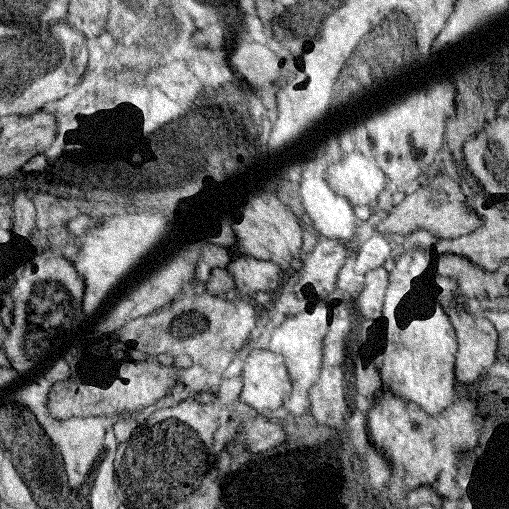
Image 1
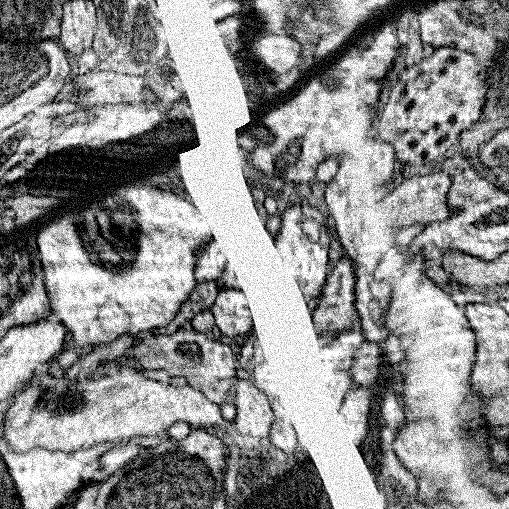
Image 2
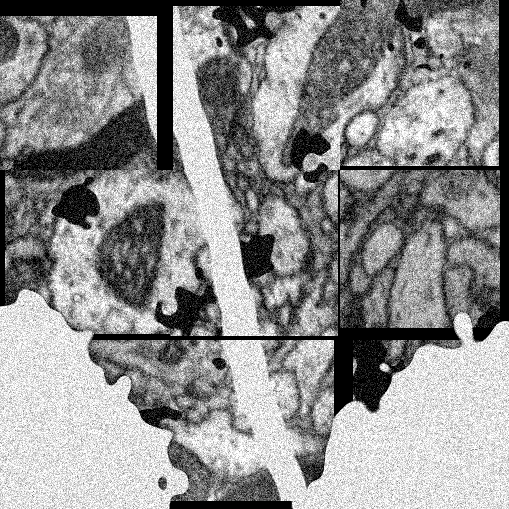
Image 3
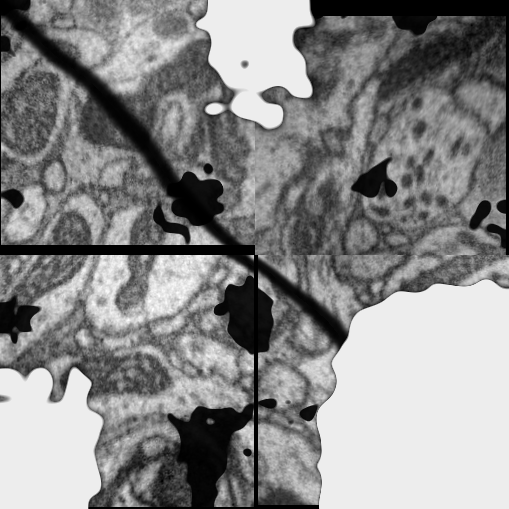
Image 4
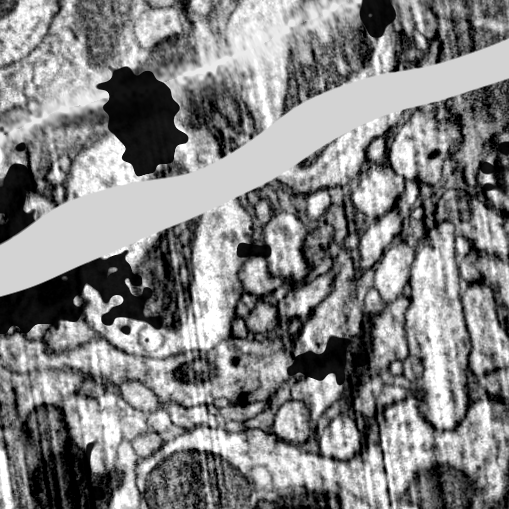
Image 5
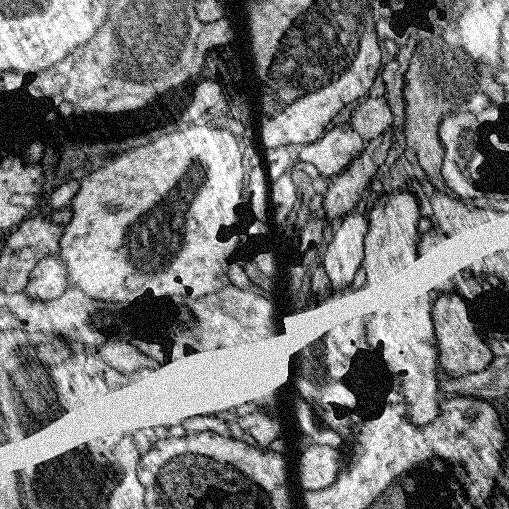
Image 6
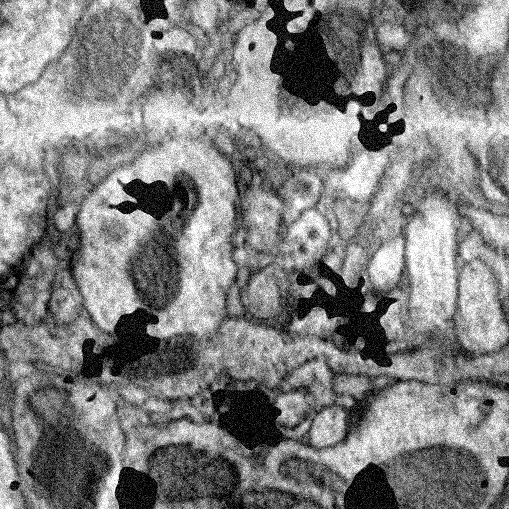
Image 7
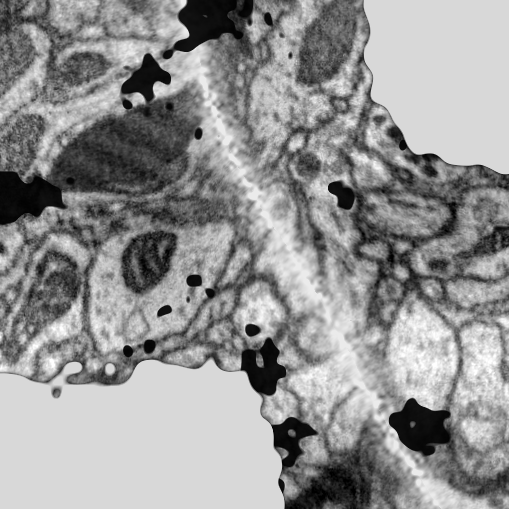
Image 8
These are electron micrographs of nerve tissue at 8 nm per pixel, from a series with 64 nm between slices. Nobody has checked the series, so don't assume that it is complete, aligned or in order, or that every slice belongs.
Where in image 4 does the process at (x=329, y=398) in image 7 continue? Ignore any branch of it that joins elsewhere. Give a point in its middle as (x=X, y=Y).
(x=283, y=389)

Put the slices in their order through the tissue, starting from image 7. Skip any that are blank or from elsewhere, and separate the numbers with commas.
7, 6, 5, 3, 1, 2, 8, 4

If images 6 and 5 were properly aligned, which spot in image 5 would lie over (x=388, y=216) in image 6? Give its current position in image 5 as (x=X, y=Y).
(x=429, y=238)

